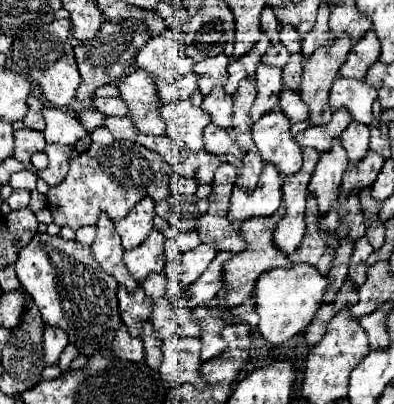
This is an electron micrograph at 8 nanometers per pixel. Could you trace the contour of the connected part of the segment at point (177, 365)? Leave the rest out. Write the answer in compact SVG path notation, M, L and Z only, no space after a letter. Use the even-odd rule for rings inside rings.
M174 335L172 339L162 343L162 365L160 377L168 387L180 387L184 383L192 383L194 387L204 387L204 379L200 377L200 351L202 343L200 338L191 338L189 351L184 349L184 337Z

